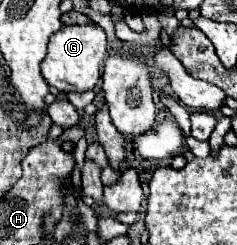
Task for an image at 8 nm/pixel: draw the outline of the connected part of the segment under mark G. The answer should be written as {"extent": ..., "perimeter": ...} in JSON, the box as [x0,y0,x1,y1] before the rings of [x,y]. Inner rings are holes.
{"extent":[42,24,108,92],"perimeter":[[[98,24],[62,26],[56,34],[52,34],[48,42],[48,54],[42,60],[42,78],[60,92],[92,90],[100,80],[100,72],[106,56],[108,56],[106,32]]]}

